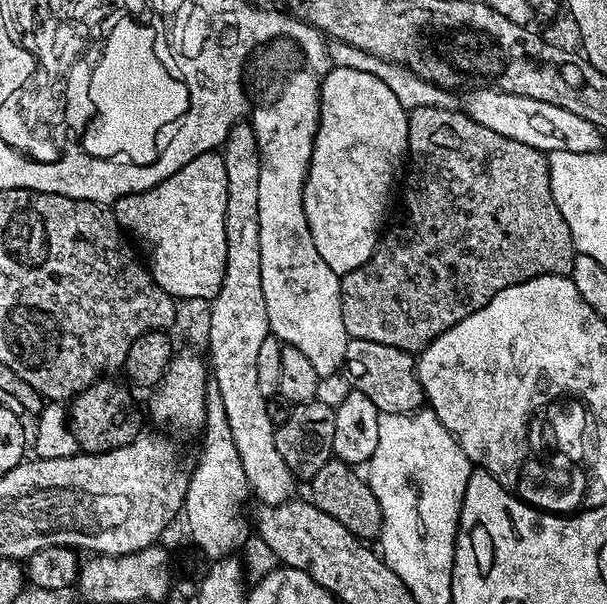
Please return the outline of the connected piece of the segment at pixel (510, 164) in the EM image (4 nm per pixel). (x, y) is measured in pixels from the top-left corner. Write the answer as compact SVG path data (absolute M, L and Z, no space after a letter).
M423 106L422 108L412 109L412 111L408 113L408 117L409 151L407 153L407 171L403 176L403 188L405 184L405 205L401 208L401 217L398 218L397 225L395 225L394 228L389 226L384 229L383 235L377 241L377 249L371 254L371 258L367 258L367 262L363 262L363 266L359 266L355 270L346 272L341 276L341 313L343 314L343 326L347 330L347 334L350 338L366 340L367 342L383 342L383 346L395 346L396 348L401 348L404 352L417 354L420 353L421 349L426 348L436 336L443 334L447 330L451 330L451 326L463 322L463 318L475 314L475 310L487 306L487 302L491 302L491 298L495 298L495 294L499 294L499 290L507 290L507 286L515 286L519 282L527 282L531 278L539 278L540 276L569 276L573 271L575 249L573 247L573 235L571 234L571 230L567 226L567 222L563 218L563 214L551 194L549 162L546 153L535 150L531 146L523 146L523 142L515 142L515 138L503 138L503 134L495 134L495 130L487 130L487 126L479 126L479 122L470 120L469 117L465 115L464 111L461 110Z

